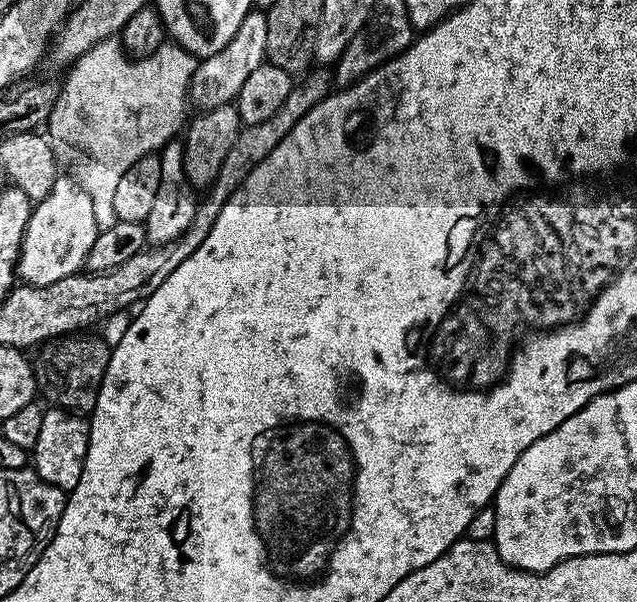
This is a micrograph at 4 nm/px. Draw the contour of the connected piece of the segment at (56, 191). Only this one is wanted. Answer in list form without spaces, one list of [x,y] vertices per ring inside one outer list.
[[[55,176],[48,195],[43,201],[33,206],[30,218],[24,231],[22,246],[18,252],[17,276],[27,285],[47,285],[56,283],[56,279],[64,279],[68,275],[79,272],[88,259],[88,251],[92,251],[92,243],[96,243],[96,219],[92,216],[92,201],[73,176]]]

